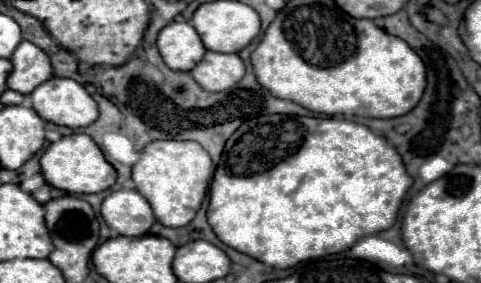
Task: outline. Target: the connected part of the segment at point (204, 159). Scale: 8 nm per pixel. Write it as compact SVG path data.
M151 141L141 153L141 161L133 165L131 179L143 197L147 197L155 217L165 227L187 225L201 207L211 179L211 157L197 141Z

